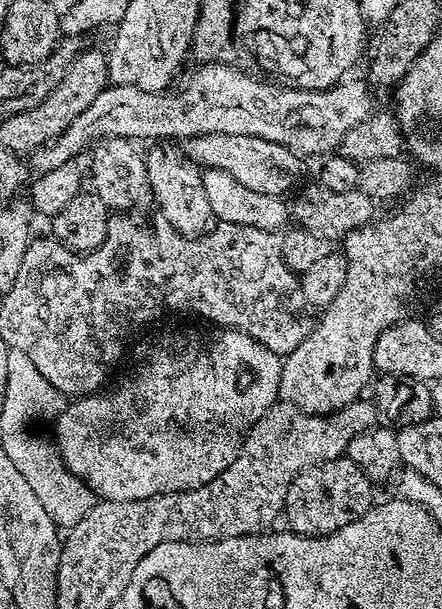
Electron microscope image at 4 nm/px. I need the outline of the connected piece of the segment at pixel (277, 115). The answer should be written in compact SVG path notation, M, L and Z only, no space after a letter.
M217 61L197 66L197 71L189 77L184 88L181 91L173 90L171 93L143 91L134 85L110 85L105 91L98 93L97 99L70 125L70 129L66 129L66 133L59 135L53 143L47 143L40 150L31 152L33 172L36 175L50 173L50 169L58 169L58 165L79 160L78 157L84 150L87 152L95 148L97 143L105 139L189 141L204 134L246 134L277 142L278 145L295 151L301 157L307 155L328 157L339 148L340 142L346 137L346 133L350 133L352 127L369 118L368 93L364 89L363 82L362 84L345 82L330 91L301 91L291 85L275 87L272 83L259 83L258 80L251 79L250 76L243 75L242 72L235 71L226 64L227 62Z

